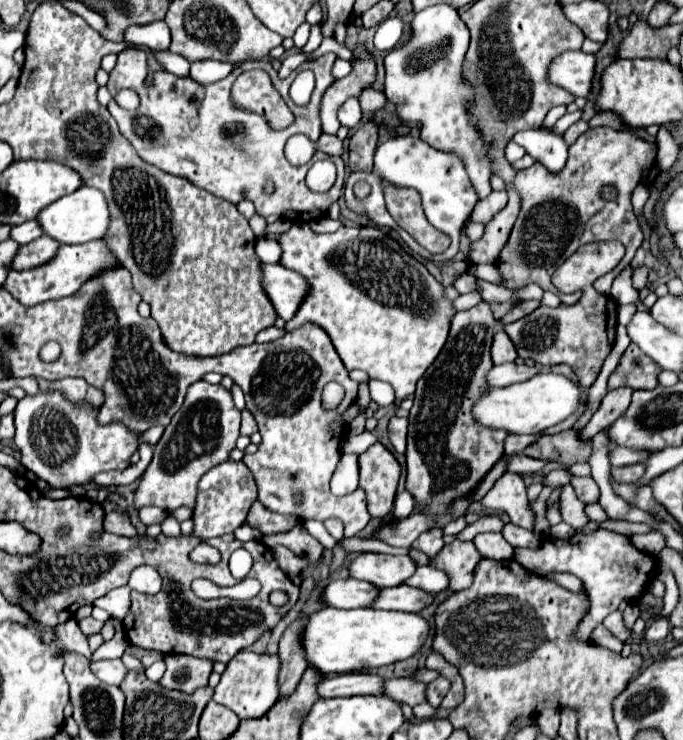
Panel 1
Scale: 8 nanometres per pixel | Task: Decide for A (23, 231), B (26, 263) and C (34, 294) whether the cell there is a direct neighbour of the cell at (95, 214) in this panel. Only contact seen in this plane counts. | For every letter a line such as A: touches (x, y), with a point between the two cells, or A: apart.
A: touches (40, 226)
B: touches (53, 238)
C: touches (82, 243)

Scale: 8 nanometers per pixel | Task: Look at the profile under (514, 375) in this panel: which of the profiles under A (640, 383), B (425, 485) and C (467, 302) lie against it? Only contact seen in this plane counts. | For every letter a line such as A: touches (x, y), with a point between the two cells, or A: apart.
A: apart
B: touches (487, 374)
C: apart

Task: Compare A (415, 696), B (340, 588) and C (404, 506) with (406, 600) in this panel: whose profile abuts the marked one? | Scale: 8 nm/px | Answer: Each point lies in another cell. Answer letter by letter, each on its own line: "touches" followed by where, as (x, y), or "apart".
A: apart
B: touches (375, 598)
C: apart

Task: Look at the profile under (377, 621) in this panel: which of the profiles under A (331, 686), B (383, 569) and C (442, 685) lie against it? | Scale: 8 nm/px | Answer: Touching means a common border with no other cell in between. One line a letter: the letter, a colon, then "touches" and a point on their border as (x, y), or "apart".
A: touches (349, 672)
B: apart
C: apart

